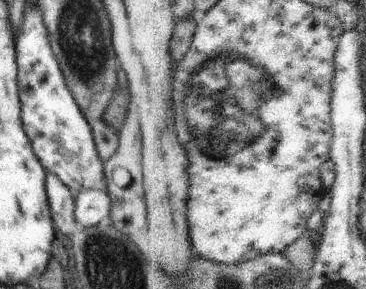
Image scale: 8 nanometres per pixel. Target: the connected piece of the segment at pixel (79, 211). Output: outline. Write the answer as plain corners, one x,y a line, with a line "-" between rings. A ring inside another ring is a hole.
100,189
80,190
75,197
74,217
80,228
91,228
110,217
111,197

